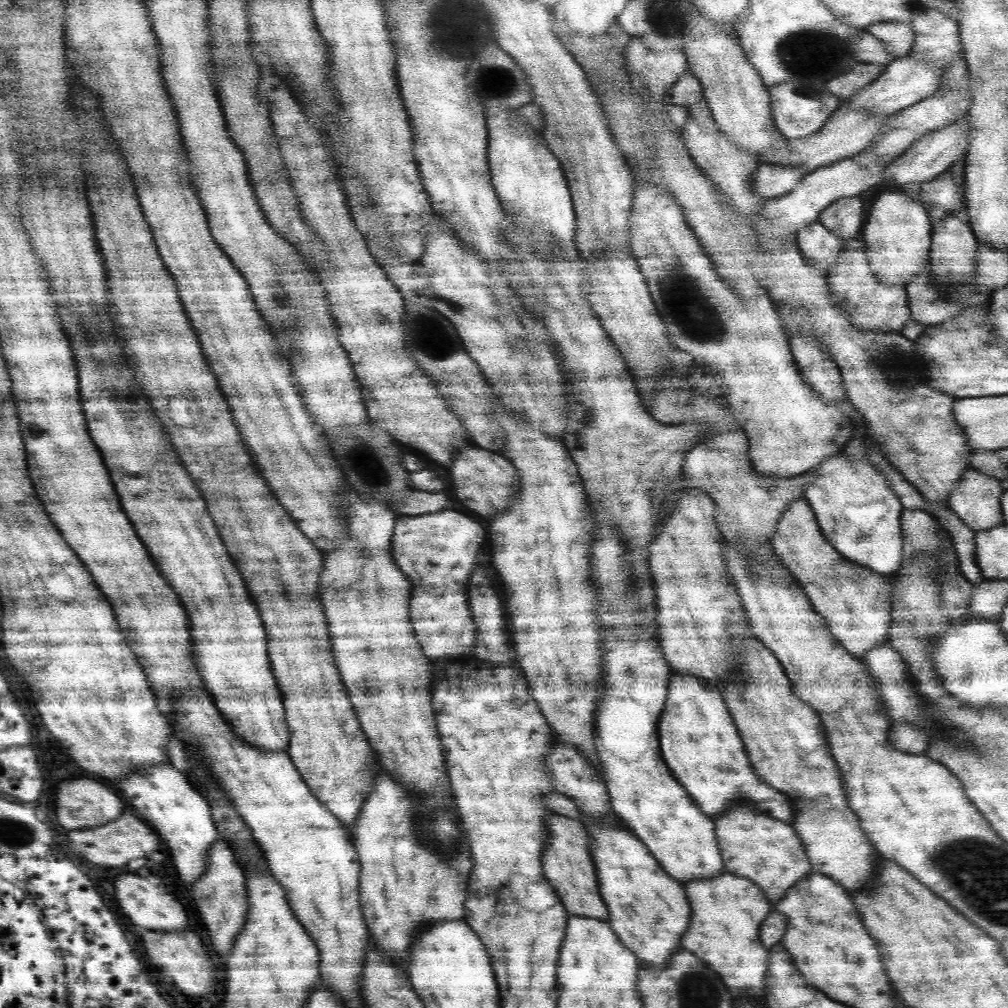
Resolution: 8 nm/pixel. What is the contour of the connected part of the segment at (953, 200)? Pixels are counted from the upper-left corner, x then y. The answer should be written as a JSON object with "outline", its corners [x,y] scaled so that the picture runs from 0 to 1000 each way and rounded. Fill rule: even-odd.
{"outline":[[[940,171],[933,173],[929,177],[927,185],[925,185],[925,181],[916,181],[915,190],[911,197],[917,201],[919,209],[921,209],[925,231],[927,231],[927,220],[937,218],[939,214],[950,214],[961,224],[962,214],[956,205],[954,192]]]}

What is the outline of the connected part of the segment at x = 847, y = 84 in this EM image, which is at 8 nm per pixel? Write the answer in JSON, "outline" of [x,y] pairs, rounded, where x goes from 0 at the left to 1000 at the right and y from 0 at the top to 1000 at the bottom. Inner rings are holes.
{"outline":[[[857,62],[849,63],[842,71],[823,79],[819,82],[820,93],[837,99],[847,95],[851,89],[867,81],[877,70],[877,63],[861,63]]]}

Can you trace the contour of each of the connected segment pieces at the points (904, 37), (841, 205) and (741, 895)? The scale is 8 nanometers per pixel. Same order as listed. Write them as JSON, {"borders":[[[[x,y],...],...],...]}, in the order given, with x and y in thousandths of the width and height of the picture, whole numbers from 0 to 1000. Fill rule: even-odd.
{"borders":[[[[875,21],[864,24],[857,30],[865,33],[889,59],[898,57],[907,45],[907,30],[904,23]]],[[[837,194],[817,206],[812,218],[825,232],[836,238],[853,237],[855,233],[857,216],[857,202],[849,194]]],[[[720,865],[720,871],[708,871],[704,875],[687,875],[679,877],[681,887],[685,887],[685,899],[688,899],[688,907],[685,913],[685,923],[681,923],[676,933],[676,940],[688,944],[692,950],[700,954],[701,960],[706,964],[712,965],[717,976],[720,977],[721,984],[724,984],[726,994],[741,992],[753,998],[760,998],[758,993],[759,980],[761,978],[760,970],[762,968],[762,959],[764,954],[764,939],[756,938],[754,934],[754,921],[767,905],[767,898],[758,889],[756,882],[748,875],[741,873],[740,870],[730,870],[728,867]]]]}

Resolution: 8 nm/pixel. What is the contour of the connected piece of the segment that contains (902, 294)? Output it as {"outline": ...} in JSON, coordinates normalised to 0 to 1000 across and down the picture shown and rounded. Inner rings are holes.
{"outline":[[[838,247],[831,254],[831,259],[832,262],[819,271],[820,292],[829,307],[836,308],[844,316],[844,322],[854,327],[894,330],[904,317],[899,288],[875,283],[863,268],[857,247]]]}

